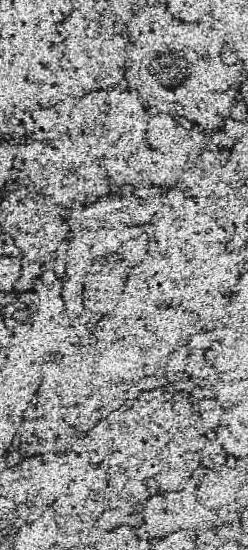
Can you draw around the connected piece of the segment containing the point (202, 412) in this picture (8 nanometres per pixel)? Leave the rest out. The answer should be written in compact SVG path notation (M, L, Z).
M207 400L199 406L199 416L209 430L215 430L223 418L223 410L213 400Z

